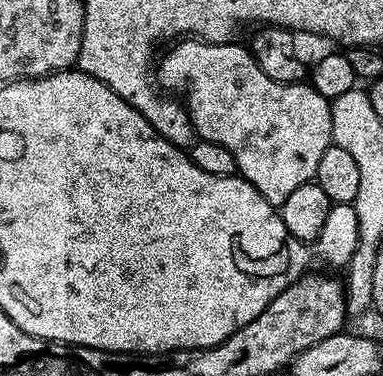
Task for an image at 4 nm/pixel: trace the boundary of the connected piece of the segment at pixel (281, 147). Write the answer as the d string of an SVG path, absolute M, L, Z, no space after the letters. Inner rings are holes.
M183 38L172 43L168 47L172 48L158 57L157 84L171 94L187 91L185 107L196 137L225 146L235 159L238 175L250 182L270 204L278 206L297 186L314 181L321 154L332 147L331 106L310 83L282 84L269 78L269 74L257 66L250 51L235 43L209 44L198 38Z

